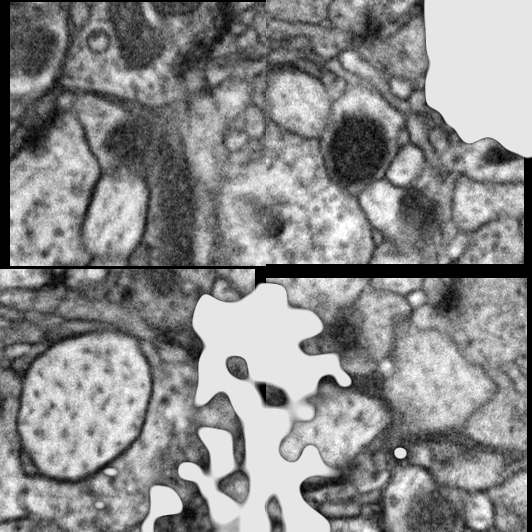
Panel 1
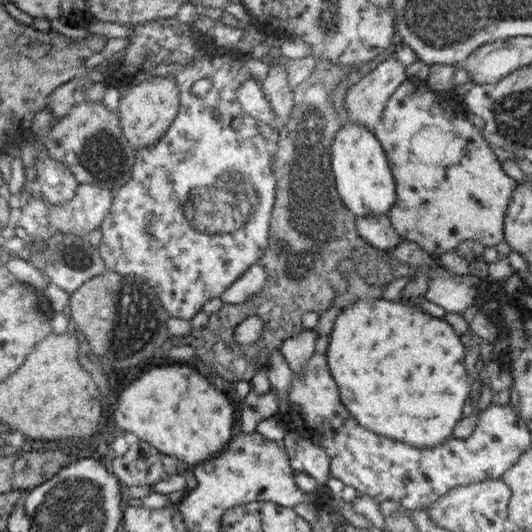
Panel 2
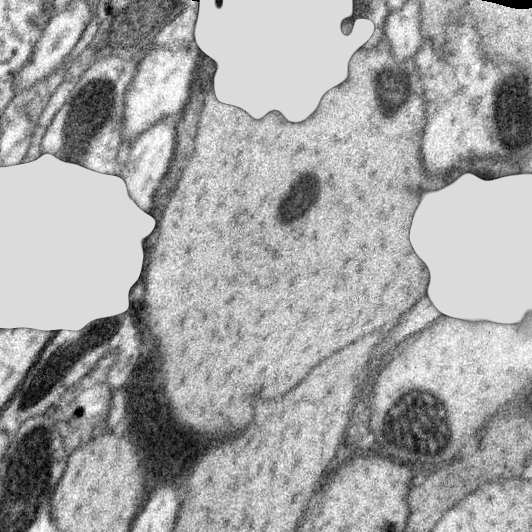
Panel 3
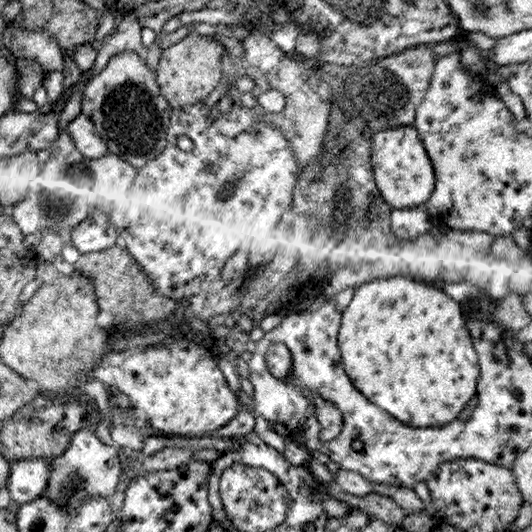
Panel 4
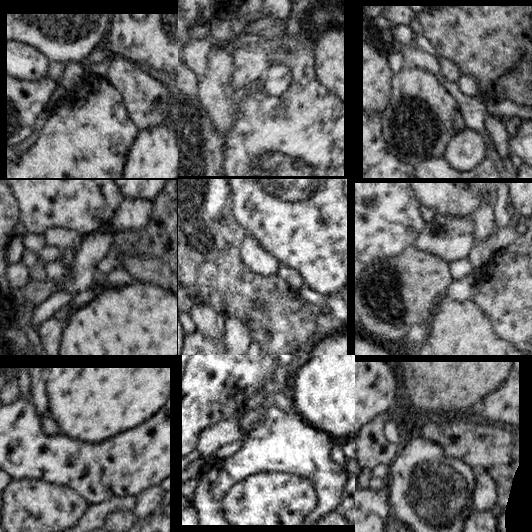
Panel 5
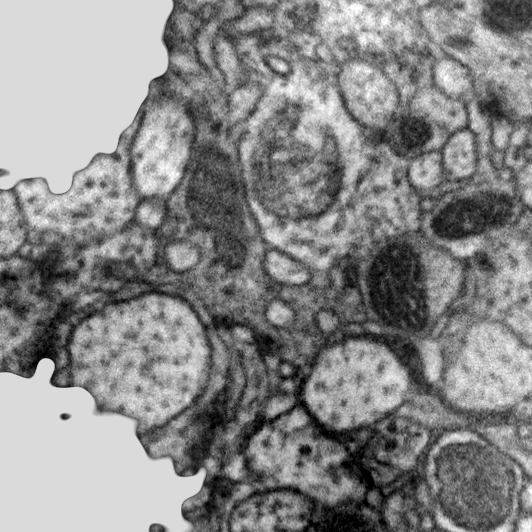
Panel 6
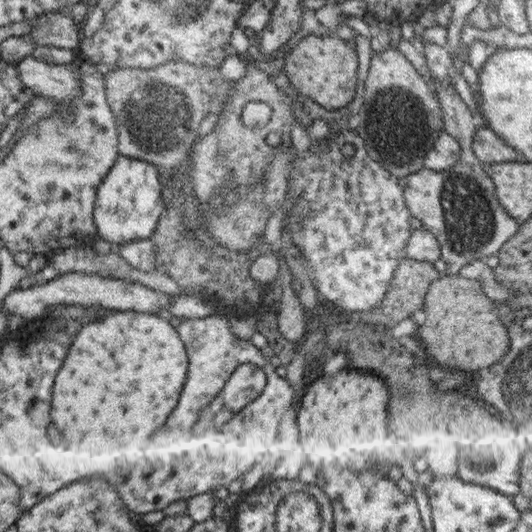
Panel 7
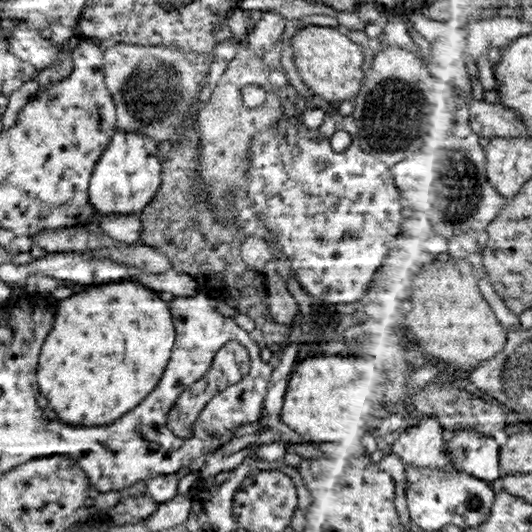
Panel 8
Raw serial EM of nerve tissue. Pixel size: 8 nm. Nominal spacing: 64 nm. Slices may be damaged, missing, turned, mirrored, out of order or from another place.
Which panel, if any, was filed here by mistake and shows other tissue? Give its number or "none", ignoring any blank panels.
3

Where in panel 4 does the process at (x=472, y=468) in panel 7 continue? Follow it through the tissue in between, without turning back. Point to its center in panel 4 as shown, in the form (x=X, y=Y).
(x=27, y=479)

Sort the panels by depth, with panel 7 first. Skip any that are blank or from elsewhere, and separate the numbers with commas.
7, 8, 4, 1, 5, 2, 6

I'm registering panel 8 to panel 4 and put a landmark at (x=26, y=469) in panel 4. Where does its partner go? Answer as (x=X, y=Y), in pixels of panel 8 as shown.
(x=487, y=449)

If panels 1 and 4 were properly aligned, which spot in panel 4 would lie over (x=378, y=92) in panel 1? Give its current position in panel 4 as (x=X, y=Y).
(x=108, y=64)

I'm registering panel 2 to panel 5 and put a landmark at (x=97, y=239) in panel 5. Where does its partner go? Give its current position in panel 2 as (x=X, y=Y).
(x=423, y=259)

